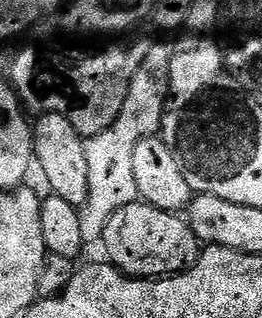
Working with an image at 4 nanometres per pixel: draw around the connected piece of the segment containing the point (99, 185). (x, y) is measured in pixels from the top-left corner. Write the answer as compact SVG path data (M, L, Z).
M152 43L145 62L141 62L137 74L133 74L133 82L129 86L125 106L121 106L121 114L117 114L117 122L113 122L113 126L101 134L86 137L85 163L89 166L89 198L79 209L84 245L98 245L105 234L105 226L109 226L109 218L113 218L117 210L139 200L137 178L133 174L133 150L137 150L137 142L146 136L156 135L162 129L163 112L167 108L171 86L173 57L175 48L172 45Z

